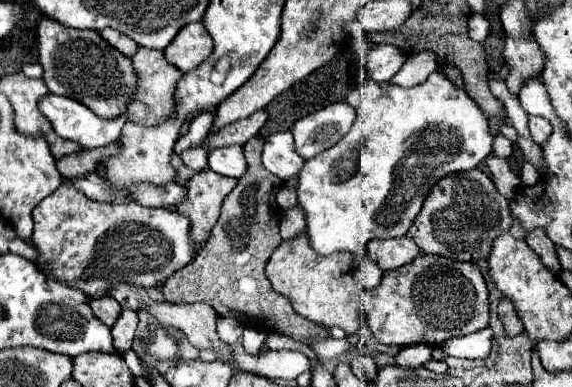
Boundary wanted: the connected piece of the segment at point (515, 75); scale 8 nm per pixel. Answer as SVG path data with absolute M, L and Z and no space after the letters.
M506 38L504 48L504 60L510 66L510 74L506 78L506 86L510 94L518 94L520 86L530 76L540 76L544 68L544 54L540 52L540 46L536 40L514 40Z

